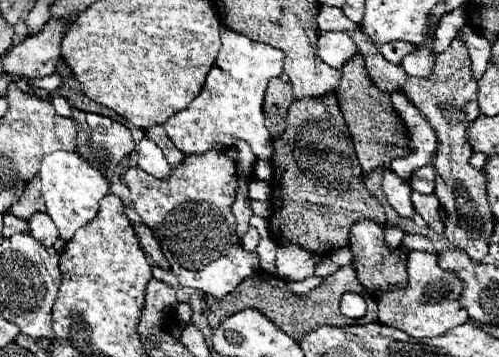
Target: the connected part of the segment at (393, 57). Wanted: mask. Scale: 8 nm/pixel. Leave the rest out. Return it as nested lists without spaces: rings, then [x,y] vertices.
[[[396,40],[396,42],[388,42],[388,44],[382,44],[380,46],[380,52],[384,54],[384,58],[392,64],[400,64],[404,56],[408,56],[410,52],[414,52],[414,44],[410,42],[402,42],[402,40]]]

